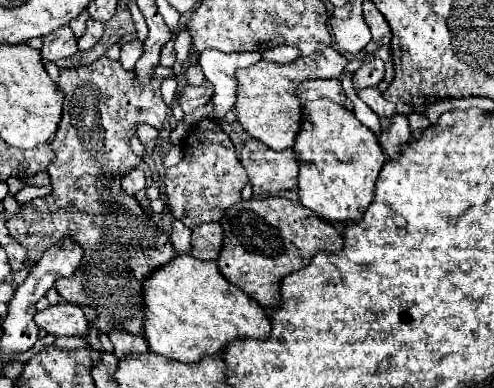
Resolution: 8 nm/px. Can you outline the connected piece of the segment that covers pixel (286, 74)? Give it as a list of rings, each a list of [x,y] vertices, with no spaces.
[[[328,47],[320,53],[312,53],[310,57],[298,57],[292,63],[258,61],[246,69],[240,69],[236,73],[238,77],[238,99],[236,99],[238,121],[248,131],[250,137],[266,143],[270,149],[276,149],[276,151],[290,149],[296,141],[296,133],[300,131],[302,117],[304,117],[302,103],[296,97],[296,89],[300,81],[340,77],[346,65],[348,65],[348,59],[336,49]]]

